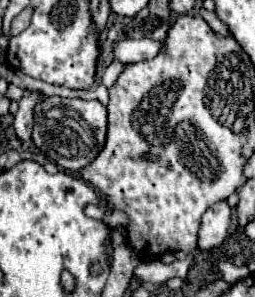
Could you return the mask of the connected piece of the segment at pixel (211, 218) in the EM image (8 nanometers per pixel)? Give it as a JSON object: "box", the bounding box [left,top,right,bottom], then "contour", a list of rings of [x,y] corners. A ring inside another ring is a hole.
{"box":[198,201,232,251],"contour":[[[228,201],[214,203],[202,215],[202,225],[200,225],[200,235],[198,235],[198,247],[202,251],[210,251],[210,249],[222,245],[226,235],[228,235],[230,225],[232,225],[232,209],[230,209]]]}

